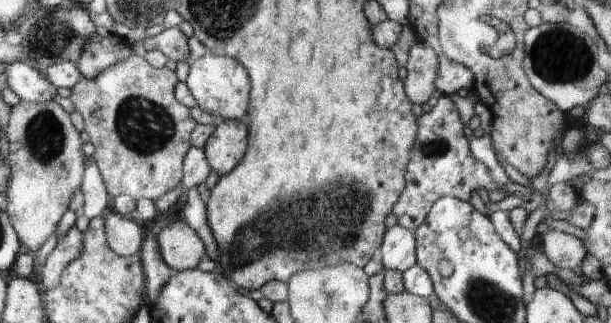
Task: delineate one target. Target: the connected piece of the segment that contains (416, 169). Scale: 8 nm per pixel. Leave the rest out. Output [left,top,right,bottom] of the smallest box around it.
[392,94,535,232]

